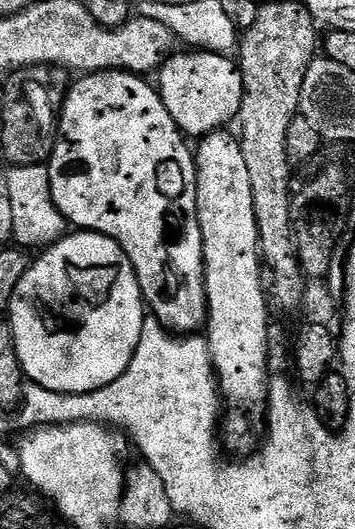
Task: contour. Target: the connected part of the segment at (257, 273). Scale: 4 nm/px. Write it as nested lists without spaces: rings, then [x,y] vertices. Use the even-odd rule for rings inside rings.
[[[222,129],[220,131],[212,131],[209,135],[204,136],[200,140],[201,143],[198,145],[198,147],[195,147],[195,158],[197,161],[197,220],[199,221],[199,229],[203,233],[203,257],[205,258],[205,292],[207,293],[207,309],[209,310],[209,318],[207,320],[207,332],[209,331],[209,335],[207,334],[207,342],[209,345],[209,355],[213,359],[213,369],[217,377],[217,381],[219,384],[219,394],[223,400],[224,406],[227,408],[227,410],[224,412],[223,415],[223,439],[225,442],[225,439],[227,442],[229,442],[229,447],[233,451],[238,451],[238,456],[245,457],[250,454],[258,446],[259,443],[259,431],[257,435],[257,431],[255,428],[253,428],[253,419],[251,416],[249,416],[249,411],[253,411],[256,409],[257,406],[264,404],[266,402],[267,396],[269,394],[269,381],[271,378],[271,372],[269,372],[269,307],[267,304],[265,304],[265,291],[267,295],[267,287],[265,284],[265,287],[263,284],[261,284],[261,275],[263,279],[263,260],[259,254],[259,248],[257,245],[257,222],[255,221],[255,209],[253,208],[253,198],[251,197],[251,176],[247,174],[247,161],[243,161],[243,149],[241,148],[238,136],[236,134],[228,135],[230,132],[228,130]]]

